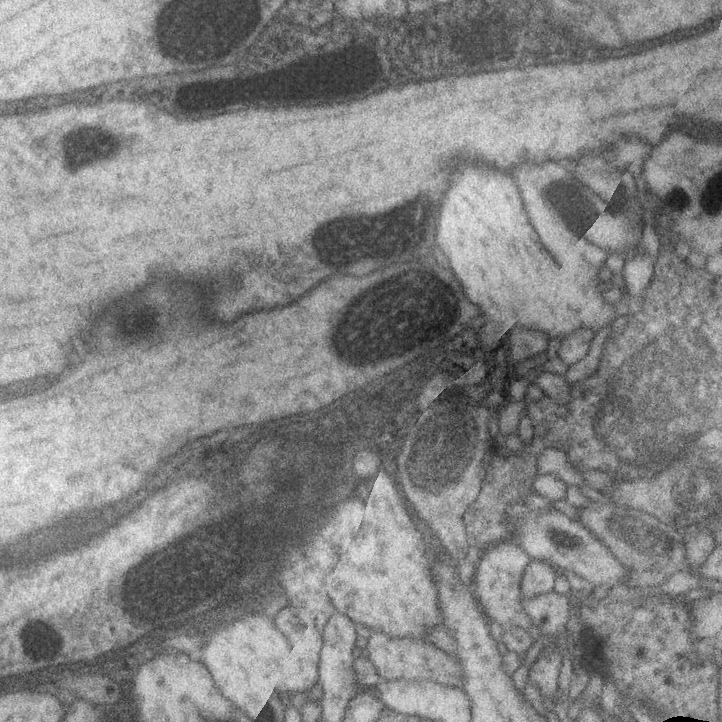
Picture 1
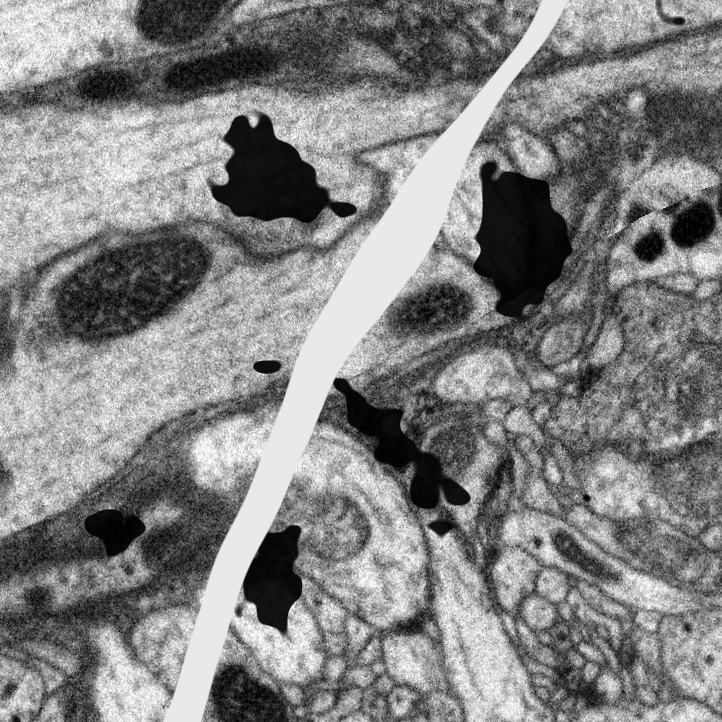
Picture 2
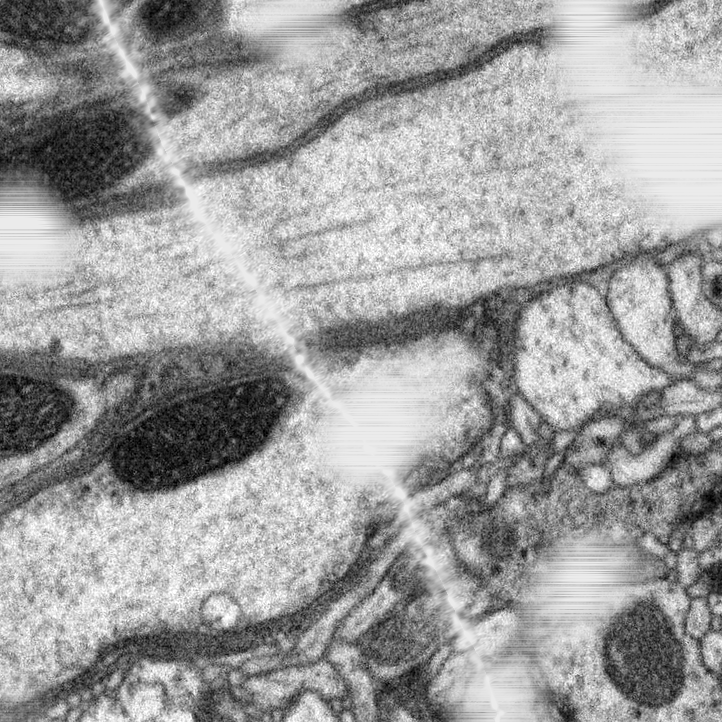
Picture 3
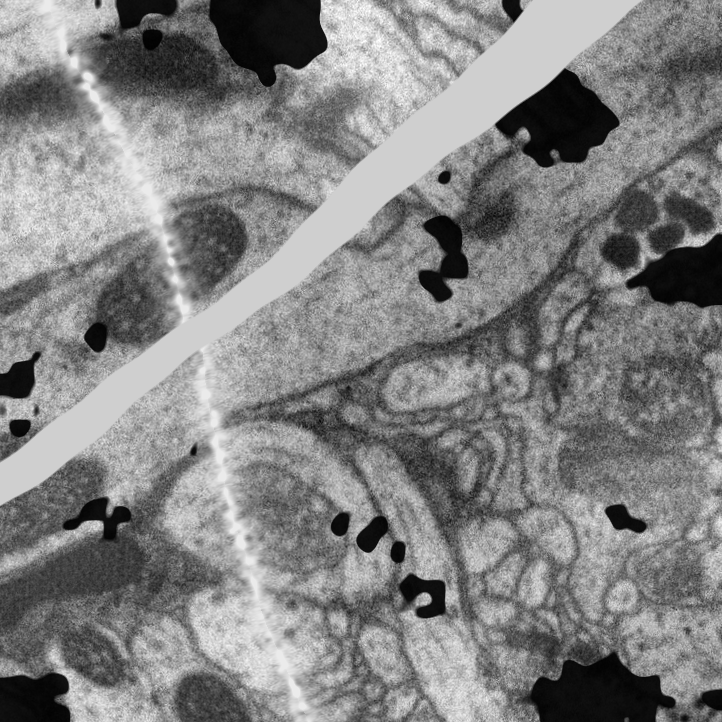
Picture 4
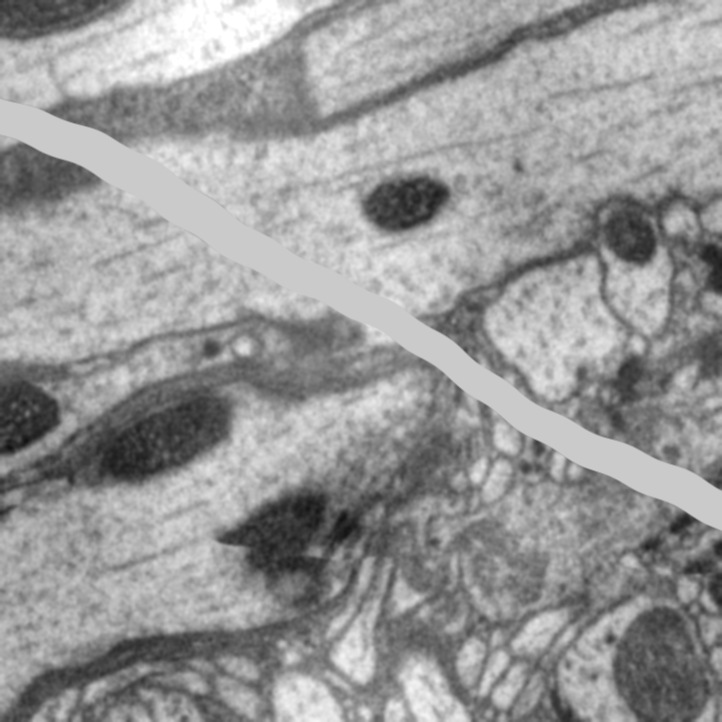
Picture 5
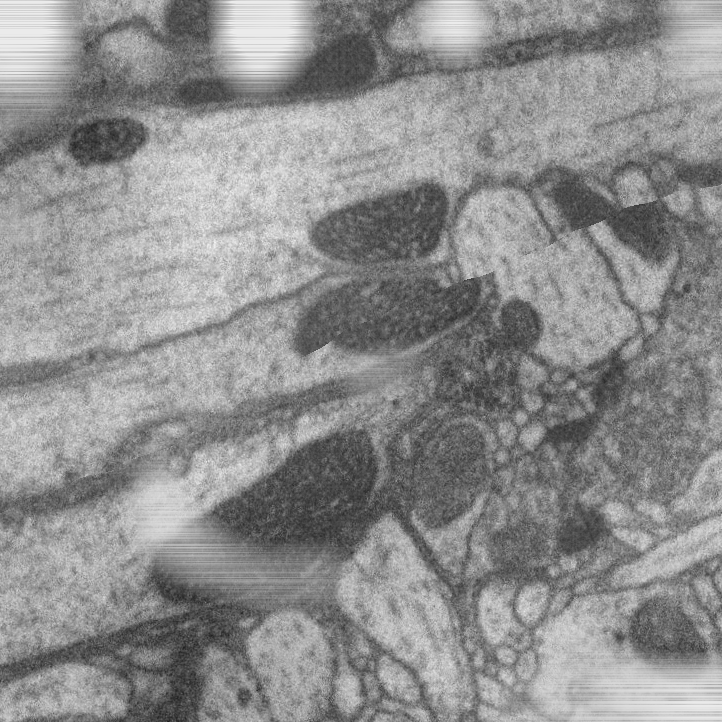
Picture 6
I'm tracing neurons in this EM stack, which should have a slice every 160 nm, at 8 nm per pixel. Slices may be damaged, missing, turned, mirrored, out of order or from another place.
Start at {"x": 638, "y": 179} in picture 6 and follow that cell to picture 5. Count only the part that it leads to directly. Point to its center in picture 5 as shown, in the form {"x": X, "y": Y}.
{"x": 679, "y": 222}

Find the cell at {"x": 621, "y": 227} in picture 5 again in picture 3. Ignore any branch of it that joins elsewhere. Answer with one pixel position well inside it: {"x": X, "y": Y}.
{"x": 638, "y": 295}

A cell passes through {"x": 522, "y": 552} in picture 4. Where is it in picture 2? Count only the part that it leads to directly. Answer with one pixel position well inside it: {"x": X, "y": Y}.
{"x": 512, "y": 575}

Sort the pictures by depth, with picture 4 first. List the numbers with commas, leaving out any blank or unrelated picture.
4, 2, 1, 6, 5, 3

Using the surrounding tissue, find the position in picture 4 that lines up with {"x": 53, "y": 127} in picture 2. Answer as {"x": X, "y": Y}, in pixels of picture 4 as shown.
{"x": 74, "y": 119}

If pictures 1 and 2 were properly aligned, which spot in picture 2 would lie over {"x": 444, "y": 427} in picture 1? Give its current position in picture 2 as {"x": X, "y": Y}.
{"x": 461, "y": 440}

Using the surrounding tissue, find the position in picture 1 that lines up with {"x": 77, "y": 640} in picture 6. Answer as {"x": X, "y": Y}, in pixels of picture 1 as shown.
{"x": 50, "y": 663}

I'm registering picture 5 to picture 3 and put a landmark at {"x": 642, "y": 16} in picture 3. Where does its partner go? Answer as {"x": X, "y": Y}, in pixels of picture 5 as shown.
{"x": 638, "y": 11}

